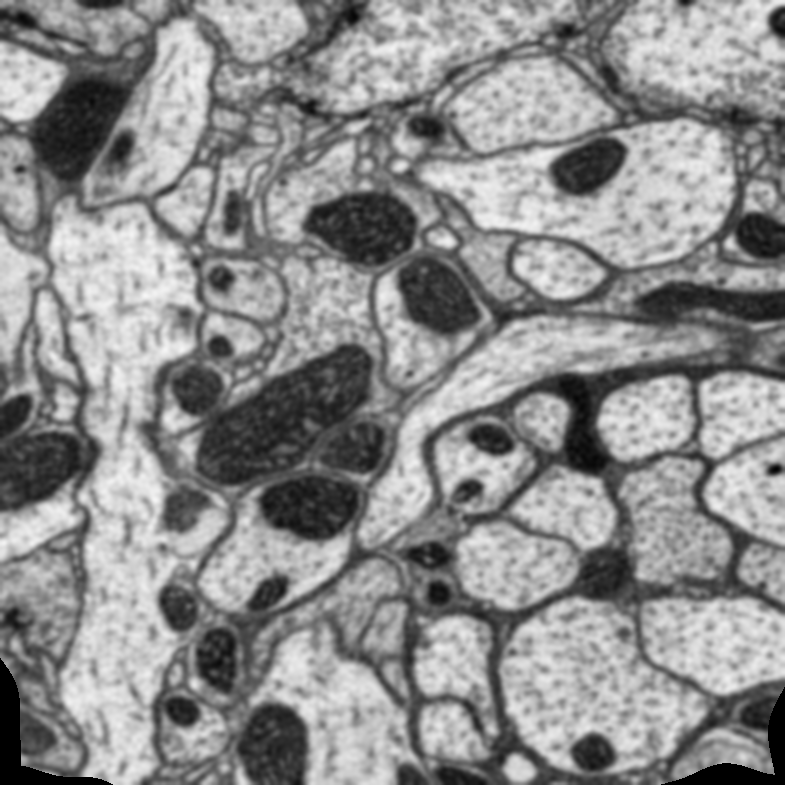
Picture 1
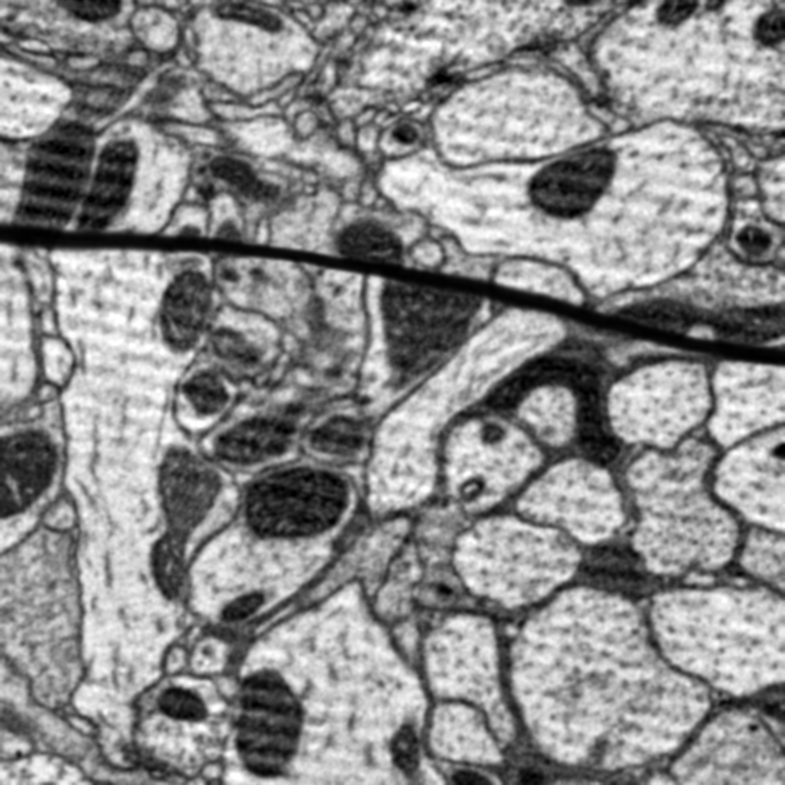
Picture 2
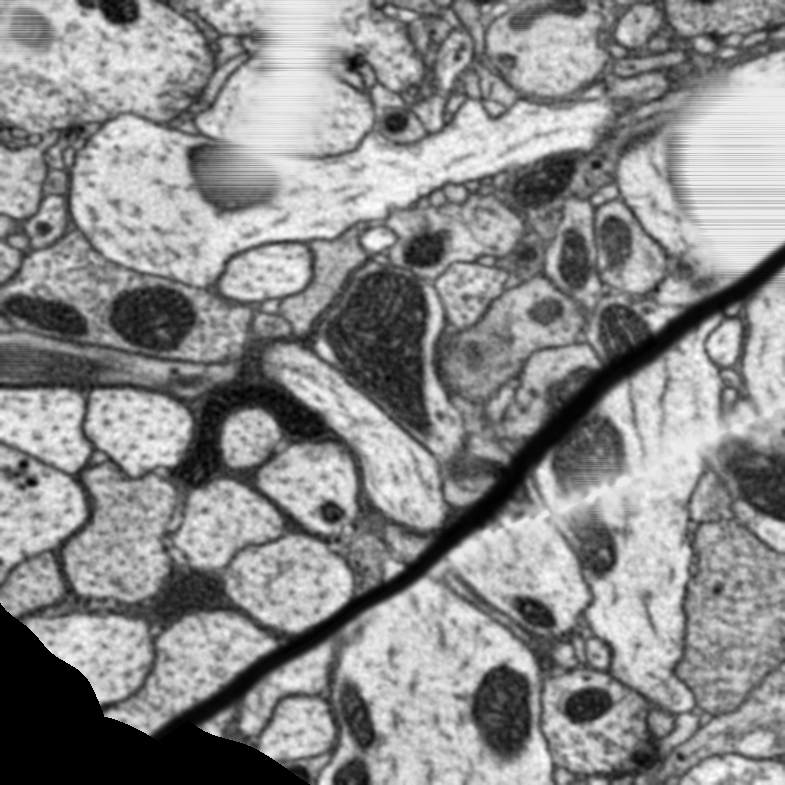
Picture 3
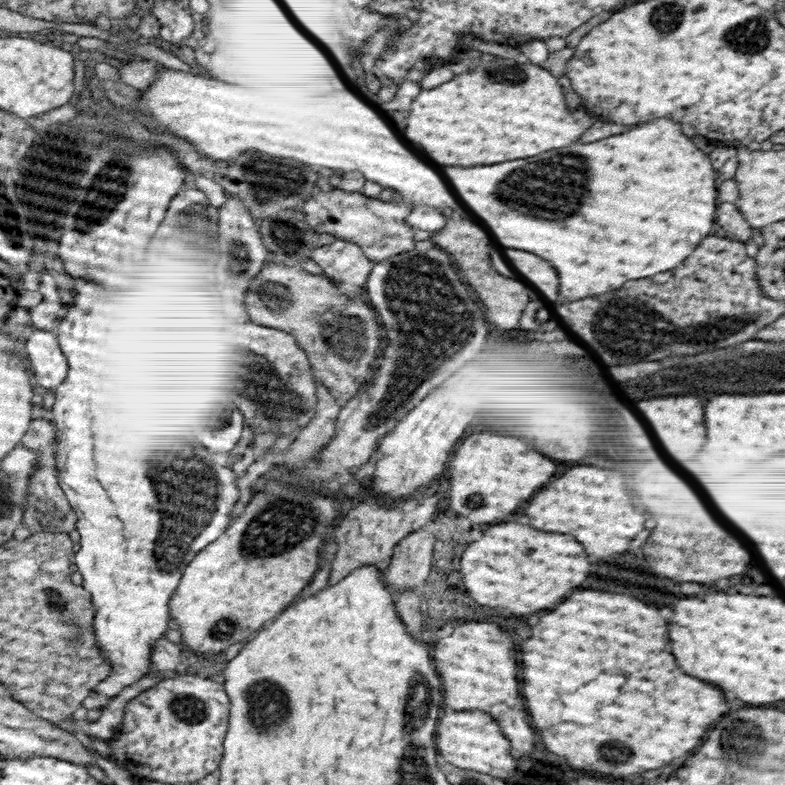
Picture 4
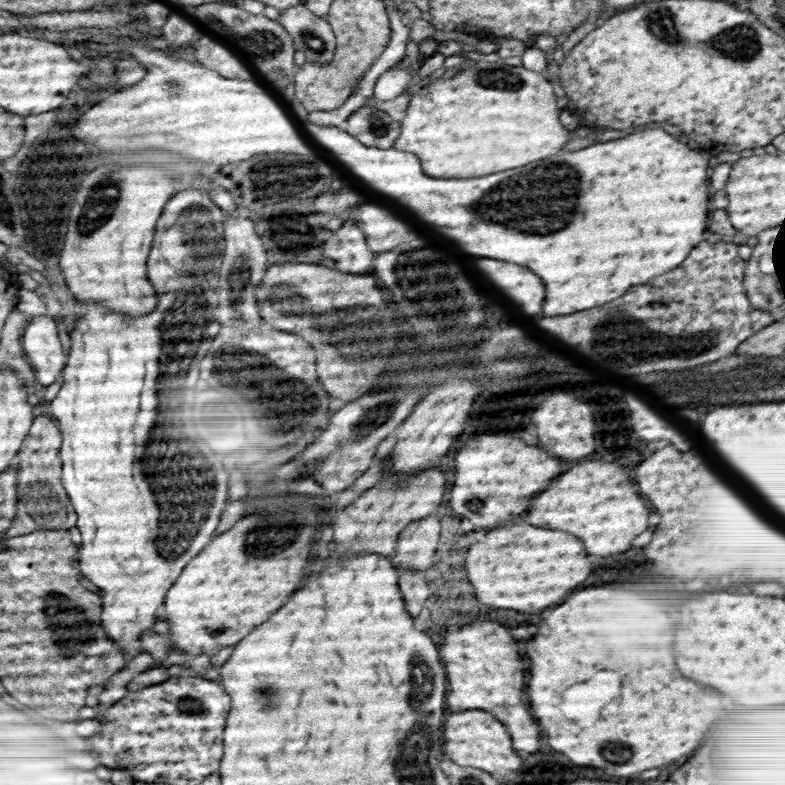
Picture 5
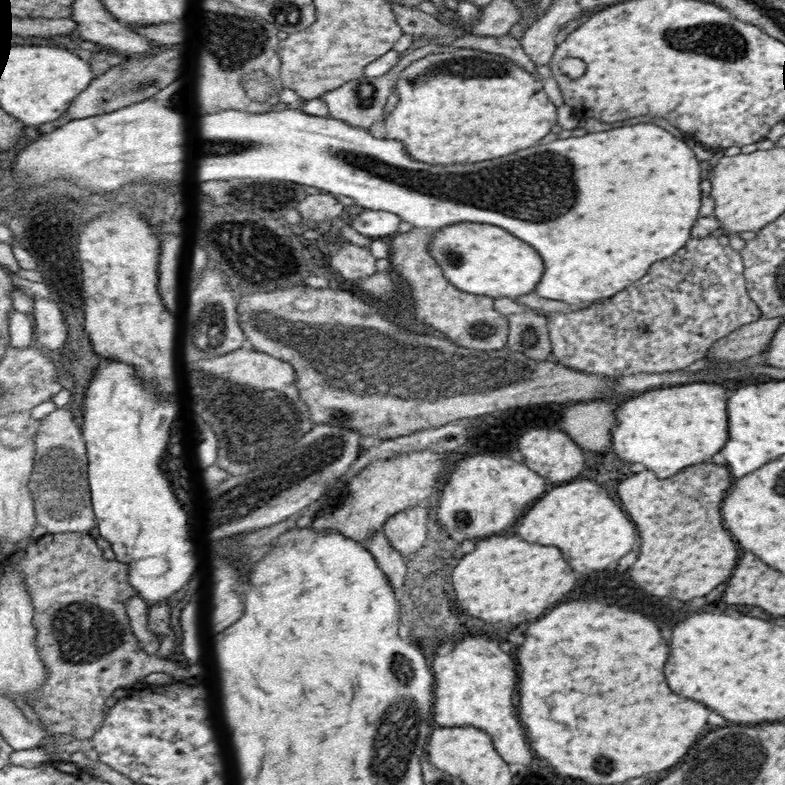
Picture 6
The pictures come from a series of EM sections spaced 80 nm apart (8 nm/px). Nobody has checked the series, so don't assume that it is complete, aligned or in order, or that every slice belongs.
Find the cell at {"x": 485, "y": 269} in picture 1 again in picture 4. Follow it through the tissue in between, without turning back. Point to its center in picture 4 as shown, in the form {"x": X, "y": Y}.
{"x": 502, "y": 301}

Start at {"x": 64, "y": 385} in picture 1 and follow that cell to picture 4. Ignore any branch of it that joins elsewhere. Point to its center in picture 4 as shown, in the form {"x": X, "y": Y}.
{"x": 42, "y": 347}

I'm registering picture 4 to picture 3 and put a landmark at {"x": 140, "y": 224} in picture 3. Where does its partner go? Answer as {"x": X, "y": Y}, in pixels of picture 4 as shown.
{"x": 647, "y": 230}

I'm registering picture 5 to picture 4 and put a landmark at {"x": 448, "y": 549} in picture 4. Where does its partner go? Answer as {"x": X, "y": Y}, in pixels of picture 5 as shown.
{"x": 449, "y": 547}

